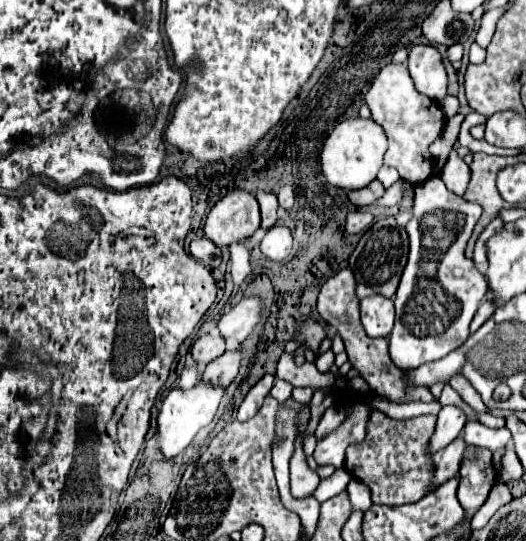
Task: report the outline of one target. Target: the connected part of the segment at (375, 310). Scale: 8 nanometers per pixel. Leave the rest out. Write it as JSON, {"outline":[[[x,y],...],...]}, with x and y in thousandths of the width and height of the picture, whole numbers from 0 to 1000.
{"outline":[[[709,543],[702,551],[690,551],[683,569],[686,569],[686,599],[698,614],[698,621],[728,625],[747,610],[751,569],[747,569],[743,551]]]}

